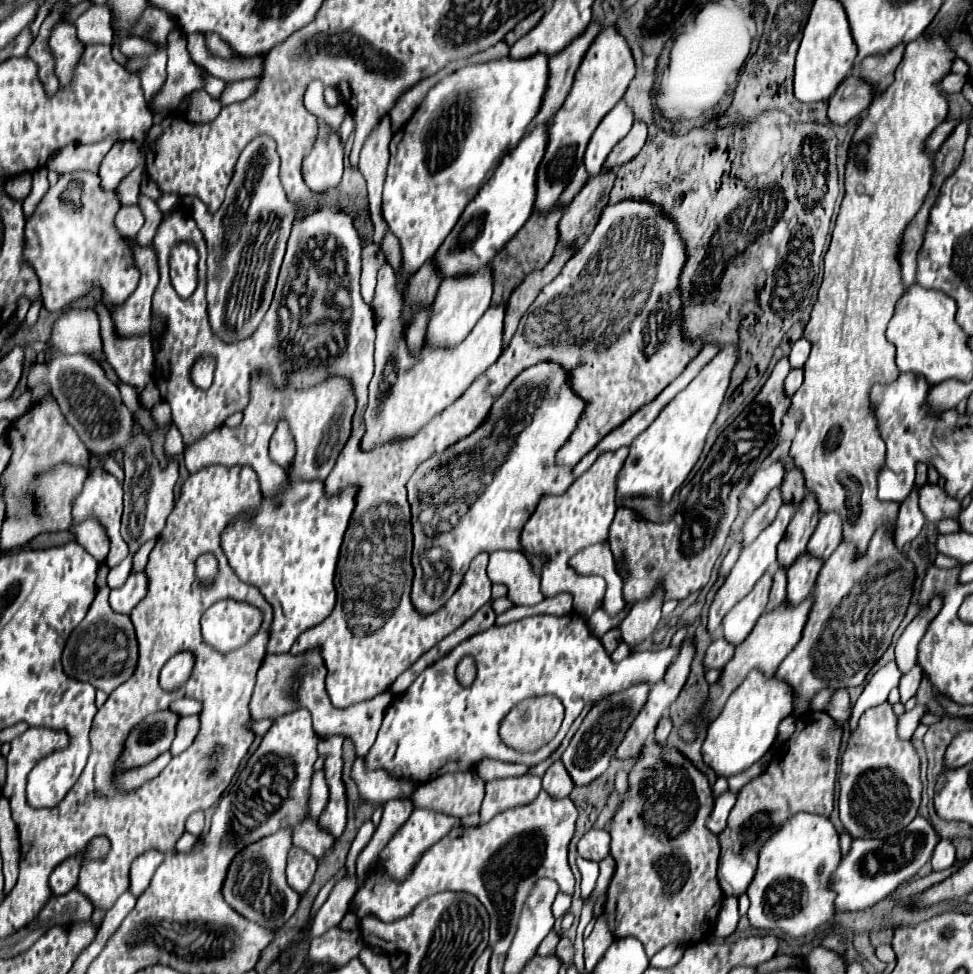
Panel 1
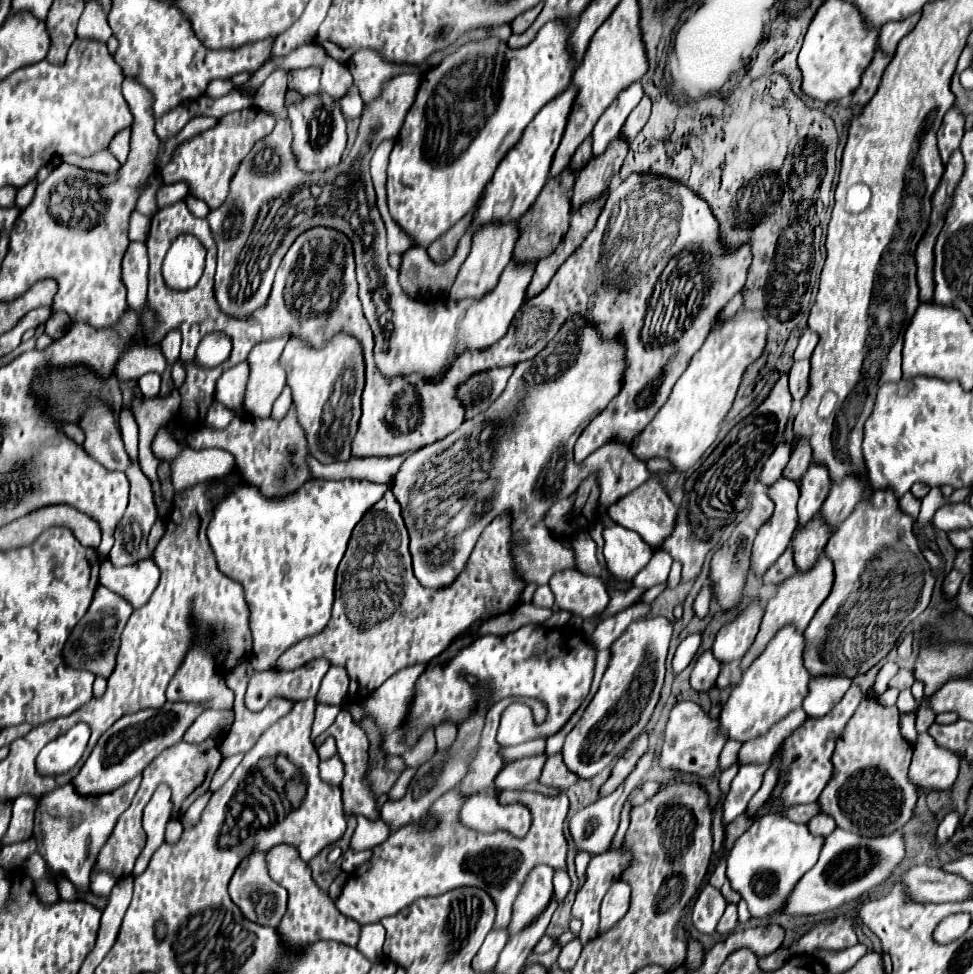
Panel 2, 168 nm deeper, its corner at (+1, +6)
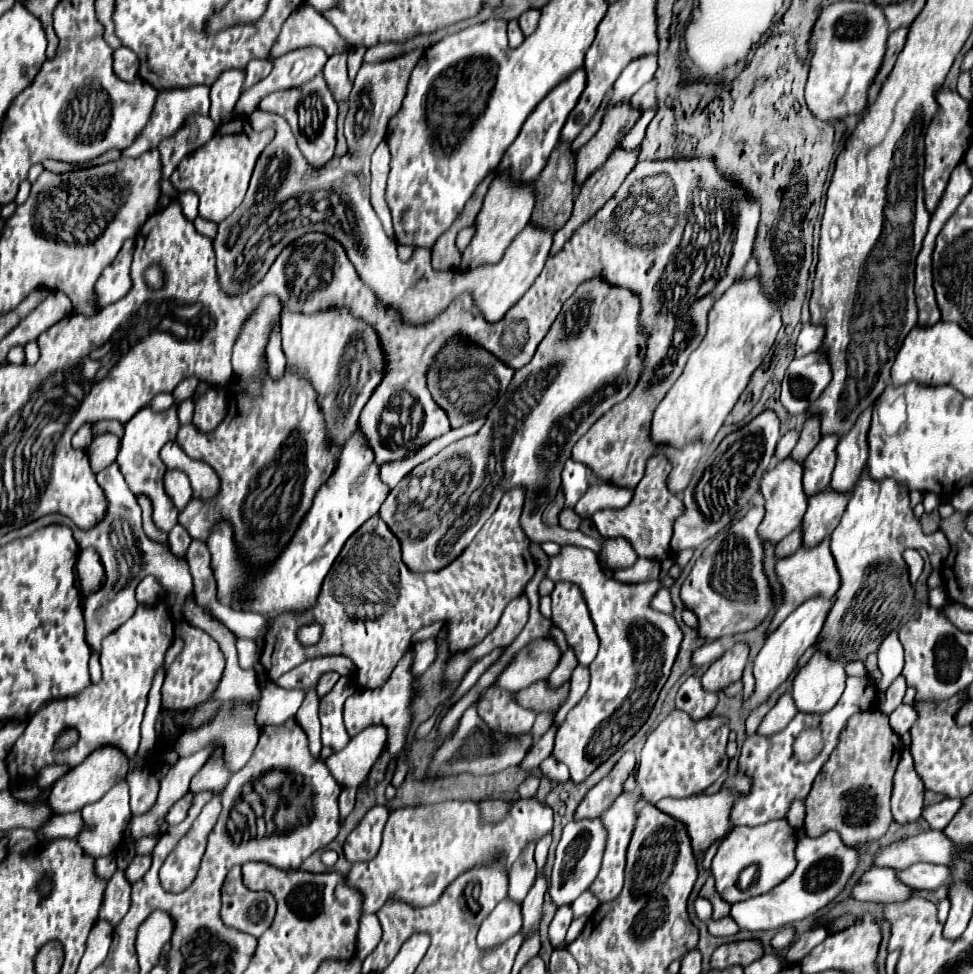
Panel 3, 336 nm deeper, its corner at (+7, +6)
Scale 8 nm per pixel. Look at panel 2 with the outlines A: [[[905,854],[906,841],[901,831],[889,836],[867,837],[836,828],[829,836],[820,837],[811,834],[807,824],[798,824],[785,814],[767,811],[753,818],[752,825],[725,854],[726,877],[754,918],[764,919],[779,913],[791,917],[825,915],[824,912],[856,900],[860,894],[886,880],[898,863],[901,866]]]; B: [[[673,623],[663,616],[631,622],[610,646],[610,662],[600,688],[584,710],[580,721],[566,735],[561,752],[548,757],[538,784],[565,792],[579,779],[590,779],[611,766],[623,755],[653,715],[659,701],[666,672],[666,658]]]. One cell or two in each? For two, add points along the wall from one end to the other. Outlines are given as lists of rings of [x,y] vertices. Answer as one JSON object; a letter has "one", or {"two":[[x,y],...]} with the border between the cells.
{"A":{"two":[[824,837],[817,860],[791,889],[783,902],[781,912]]},"B":{"two":[[561,752],[563,763],[579,778]]}}

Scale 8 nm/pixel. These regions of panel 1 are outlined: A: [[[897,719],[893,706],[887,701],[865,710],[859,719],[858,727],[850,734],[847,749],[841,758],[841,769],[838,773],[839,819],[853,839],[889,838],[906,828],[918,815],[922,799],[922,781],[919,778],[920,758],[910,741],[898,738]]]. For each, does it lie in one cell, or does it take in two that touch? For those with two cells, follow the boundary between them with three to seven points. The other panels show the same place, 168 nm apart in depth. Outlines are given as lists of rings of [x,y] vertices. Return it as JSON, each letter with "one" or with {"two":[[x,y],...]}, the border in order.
{"A":"one"}

